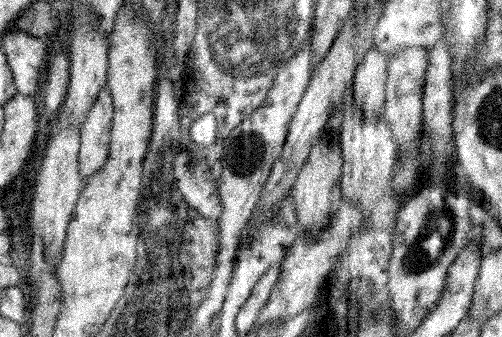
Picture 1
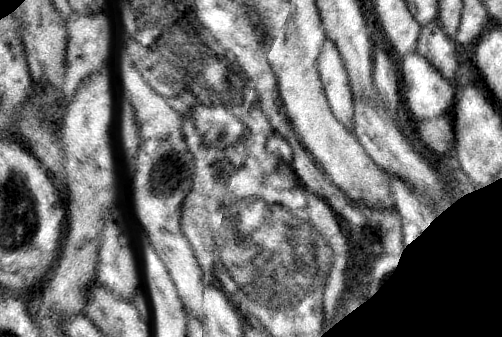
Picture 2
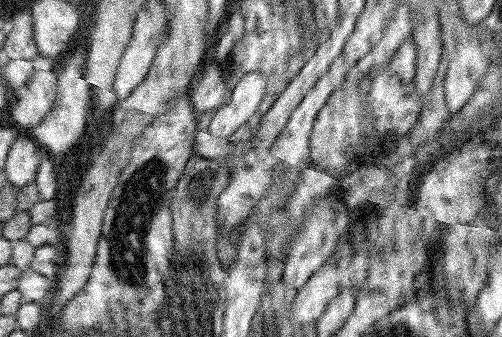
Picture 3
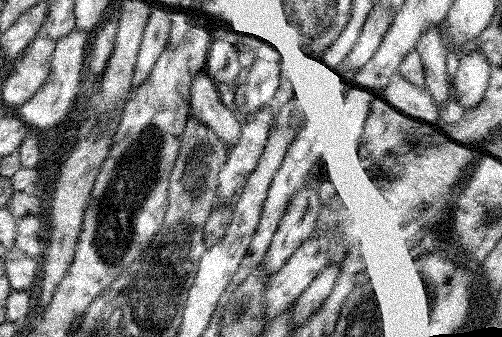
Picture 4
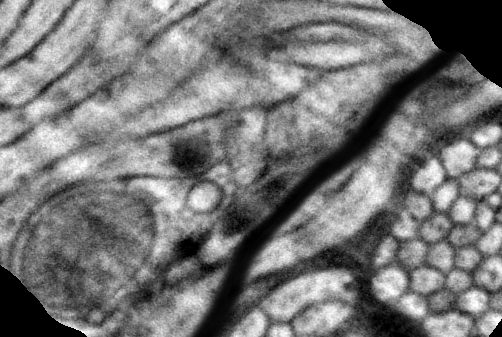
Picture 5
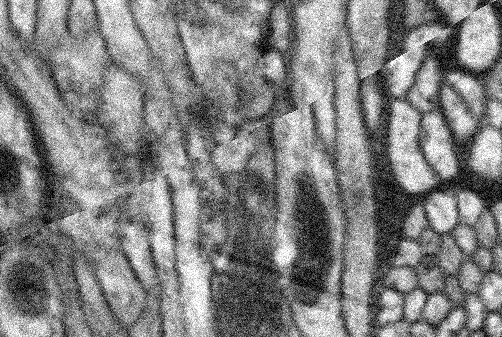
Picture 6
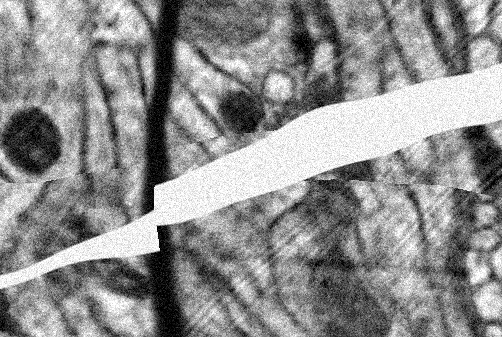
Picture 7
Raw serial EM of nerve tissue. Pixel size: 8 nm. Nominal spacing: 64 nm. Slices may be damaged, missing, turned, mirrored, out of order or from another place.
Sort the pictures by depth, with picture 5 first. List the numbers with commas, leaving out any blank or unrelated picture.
5, 7, 1, 2, 6, 4, 3

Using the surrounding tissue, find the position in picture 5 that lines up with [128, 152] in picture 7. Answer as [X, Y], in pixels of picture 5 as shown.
[66, 29]

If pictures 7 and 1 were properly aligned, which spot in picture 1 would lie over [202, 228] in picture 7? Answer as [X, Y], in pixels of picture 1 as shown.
[276, 225]

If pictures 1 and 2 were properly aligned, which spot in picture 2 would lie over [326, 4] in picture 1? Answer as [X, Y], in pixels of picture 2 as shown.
[218, 303]

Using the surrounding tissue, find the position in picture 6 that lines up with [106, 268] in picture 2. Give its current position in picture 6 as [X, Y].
[62, 85]

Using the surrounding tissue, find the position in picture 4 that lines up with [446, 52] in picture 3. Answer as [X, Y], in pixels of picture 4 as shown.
[451, 59]

